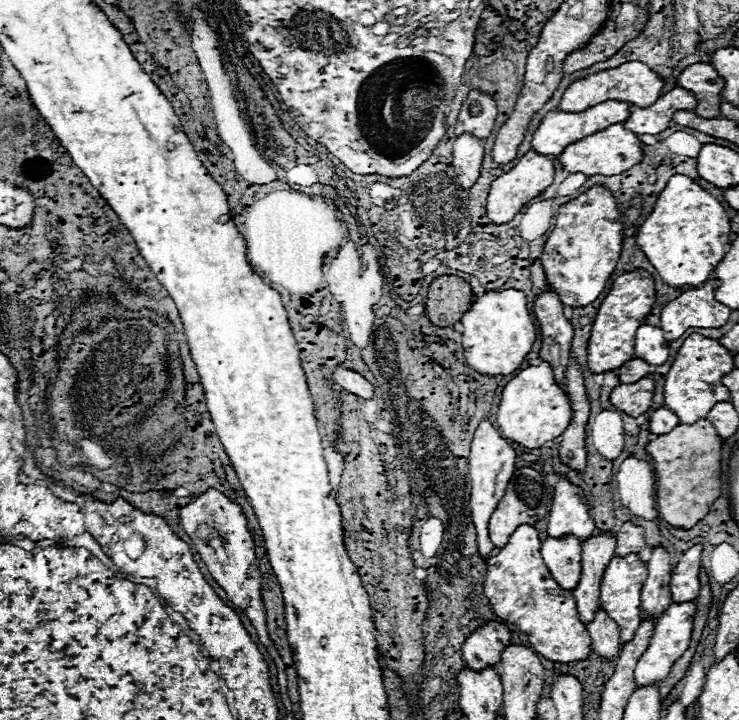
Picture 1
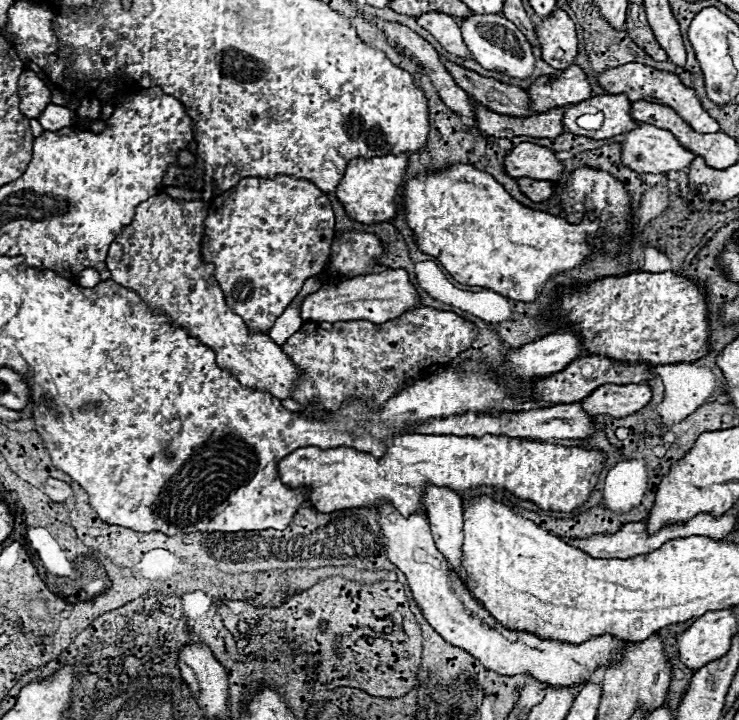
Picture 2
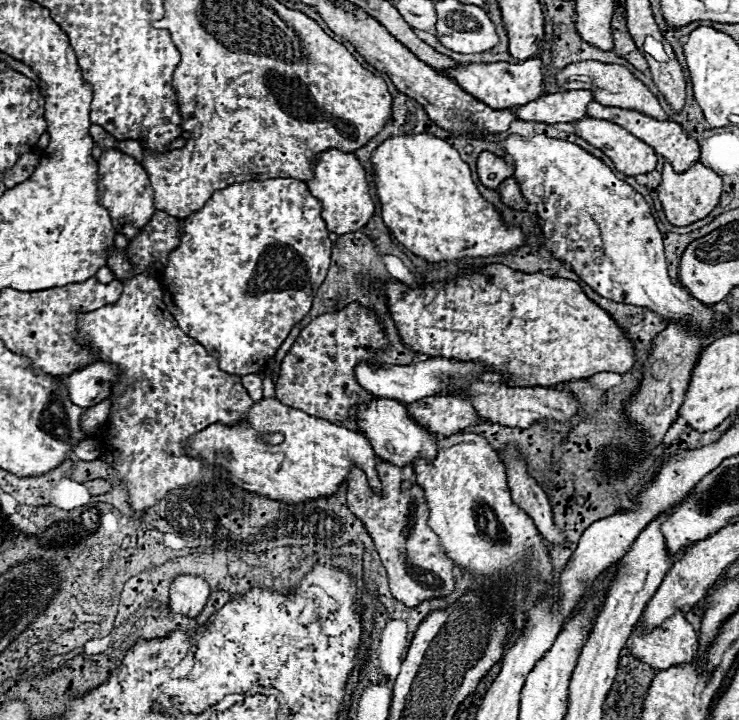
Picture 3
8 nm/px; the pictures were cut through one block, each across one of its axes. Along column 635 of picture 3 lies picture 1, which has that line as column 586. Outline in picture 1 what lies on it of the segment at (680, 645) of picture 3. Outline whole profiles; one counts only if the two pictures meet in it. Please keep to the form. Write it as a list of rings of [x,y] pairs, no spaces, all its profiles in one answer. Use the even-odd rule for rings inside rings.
[[[520,526],[510,536],[508,544],[488,560],[484,578],[484,594],[488,596],[496,616],[518,626],[528,636],[530,646],[552,662],[584,660],[590,654],[590,636],[578,620],[576,600],[572,590],[562,590],[550,576],[540,556],[542,540],[534,526]]]

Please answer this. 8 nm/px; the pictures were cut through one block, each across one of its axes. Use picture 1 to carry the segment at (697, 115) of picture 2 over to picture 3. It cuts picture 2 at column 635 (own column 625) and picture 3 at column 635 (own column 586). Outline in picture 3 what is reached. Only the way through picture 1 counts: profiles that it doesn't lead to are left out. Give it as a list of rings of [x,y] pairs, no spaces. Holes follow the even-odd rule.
[[[586,60],[586,62],[576,62],[566,68],[562,68],[556,74],[556,82],[562,88],[588,88],[594,92],[594,100],[600,104],[612,104],[616,108],[636,108],[638,112],[644,112],[656,120],[668,120],[670,114],[662,110],[658,98],[622,64],[604,64],[596,60]]]

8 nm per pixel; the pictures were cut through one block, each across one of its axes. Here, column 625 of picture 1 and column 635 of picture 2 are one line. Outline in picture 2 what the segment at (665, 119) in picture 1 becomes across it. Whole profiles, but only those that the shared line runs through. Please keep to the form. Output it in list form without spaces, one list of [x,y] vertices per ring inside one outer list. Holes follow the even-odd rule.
[[[602,94],[602,96],[592,96],[588,100],[582,100],[578,104],[564,106],[562,126],[566,132],[572,132],[576,136],[610,140],[616,134],[624,134],[636,128],[638,122],[630,118],[630,100],[624,94]],[[596,112],[604,114],[604,122],[598,130],[584,130],[576,124],[576,120],[582,114],[596,114]]]

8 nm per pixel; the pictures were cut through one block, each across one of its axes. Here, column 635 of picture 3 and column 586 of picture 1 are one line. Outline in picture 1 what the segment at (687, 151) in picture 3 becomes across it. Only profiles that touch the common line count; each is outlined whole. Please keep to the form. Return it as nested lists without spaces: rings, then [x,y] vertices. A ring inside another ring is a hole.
[[[608,100],[608,102],[602,102],[598,106],[592,106],[588,108],[586,112],[548,112],[534,136],[532,136],[532,150],[534,152],[540,152],[540,154],[546,154],[546,156],[560,156],[560,152],[570,144],[570,142],[576,142],[584,136],[590,136],[592,132],[598,132],[600,128],[606,128],[610,124],[620,124],[628,118],[628,102],[616,102],[616,100]]]

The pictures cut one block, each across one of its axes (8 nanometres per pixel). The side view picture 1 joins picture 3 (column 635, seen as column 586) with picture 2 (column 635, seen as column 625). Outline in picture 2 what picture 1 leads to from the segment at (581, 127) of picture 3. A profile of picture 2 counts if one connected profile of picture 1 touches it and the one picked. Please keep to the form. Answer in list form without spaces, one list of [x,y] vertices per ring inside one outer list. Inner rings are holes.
[[[640,124],[634,130],[624,132],[624,140],[622,140],[622,160],[624,164],[628,164],[628,168],[632,168],[634,172],[644,172],[644,174],[664,174],[664,172],[678,172],[678,170],[686,170],[690,166],[690,162],[696,158],[692,152],[688,152],[686,148],[682,148],[678,144],[678,140],[674,138],[672,132],[664,130],[664,128],[656,128],[652,124]]]

